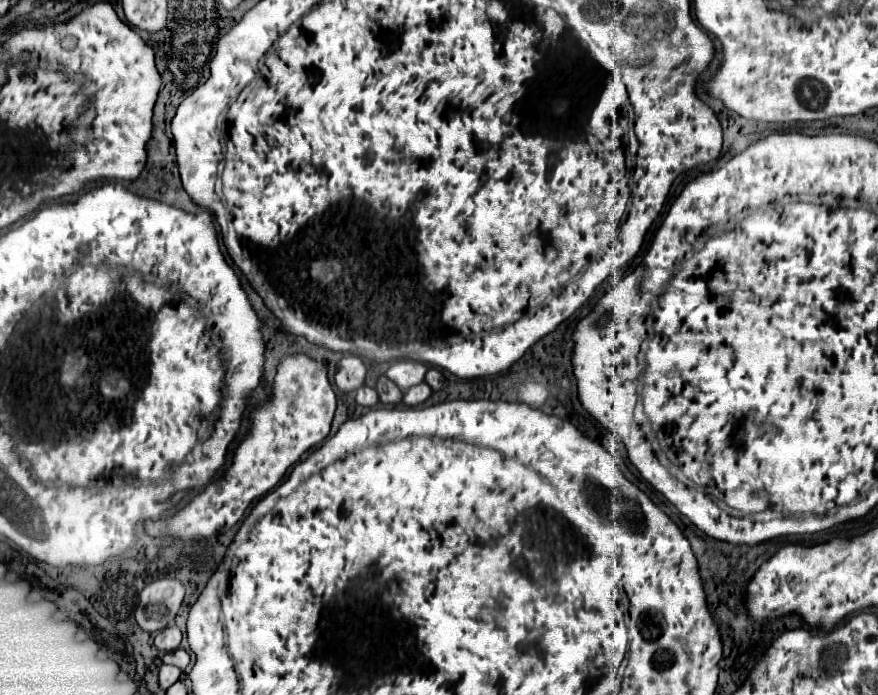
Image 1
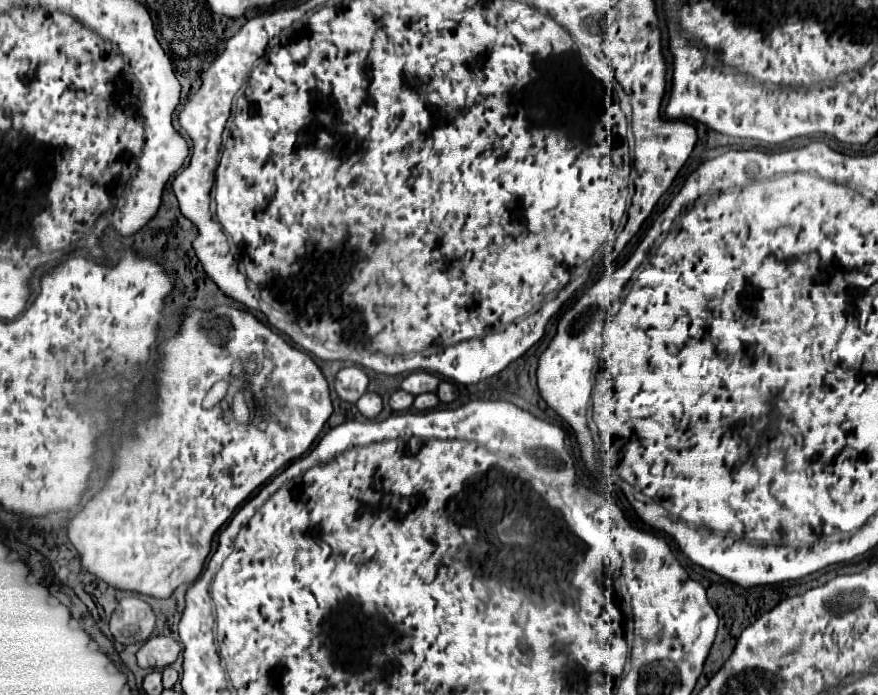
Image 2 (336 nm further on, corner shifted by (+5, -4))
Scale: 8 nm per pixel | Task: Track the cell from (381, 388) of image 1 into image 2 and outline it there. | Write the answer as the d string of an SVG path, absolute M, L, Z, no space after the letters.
M397 390L397 392L393 392L391 394L391 398L389 398L389 406L393 408L393 410L409 410L411 408L411 404L413 404L413 398L415 396L411 396L411 394L407 394L407 392L403 392L403 390Z

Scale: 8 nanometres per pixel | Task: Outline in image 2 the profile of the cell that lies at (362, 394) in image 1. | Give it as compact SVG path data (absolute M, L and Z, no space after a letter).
M367 392L357 400L357 408L365 418L375 418L383 410L383 400L375 392Z

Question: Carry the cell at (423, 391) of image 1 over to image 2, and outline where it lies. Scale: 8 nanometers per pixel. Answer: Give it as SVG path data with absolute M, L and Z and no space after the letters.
M419 394L419 396L415 396L415 402L413 402L413 406L417 410L431 410L437 404L439 404L439 398L435 394Z

